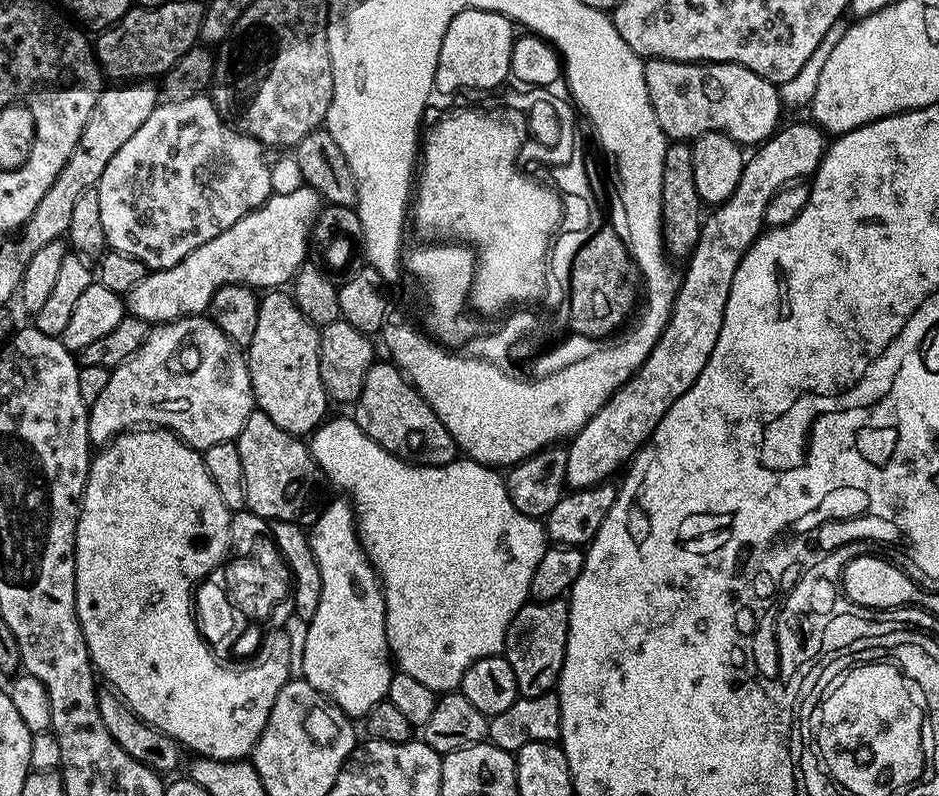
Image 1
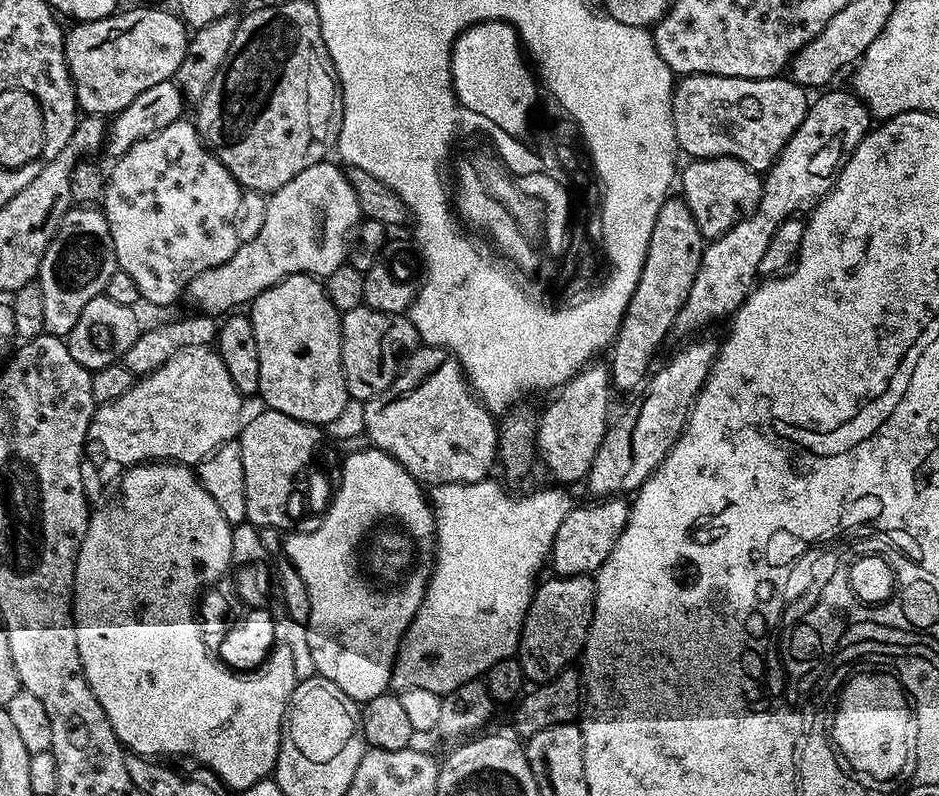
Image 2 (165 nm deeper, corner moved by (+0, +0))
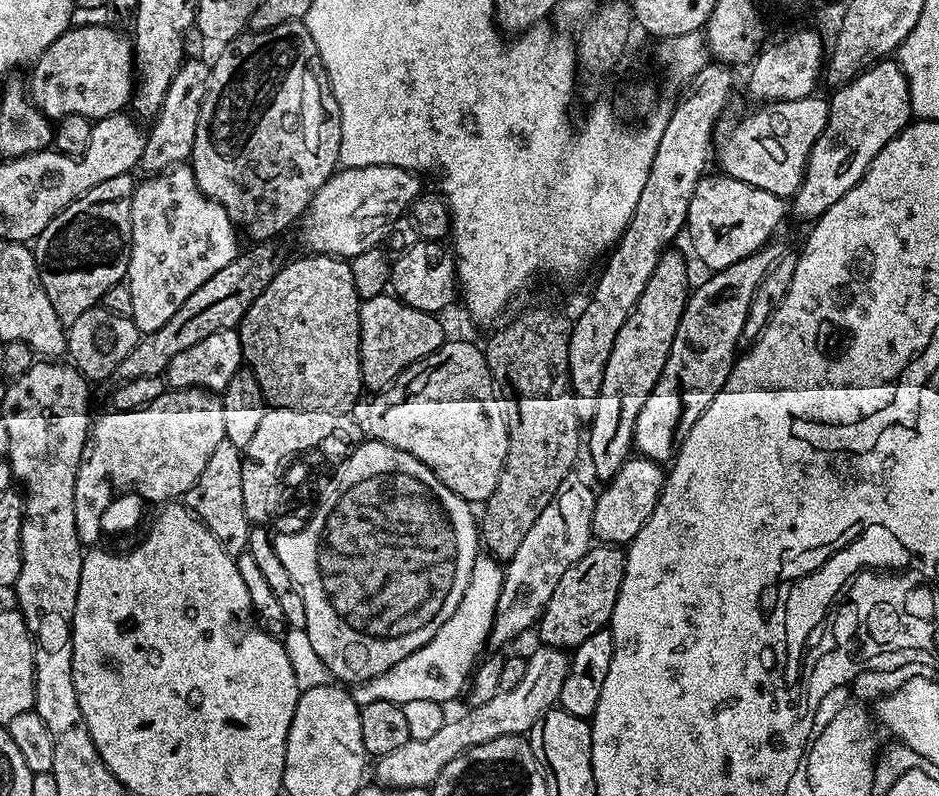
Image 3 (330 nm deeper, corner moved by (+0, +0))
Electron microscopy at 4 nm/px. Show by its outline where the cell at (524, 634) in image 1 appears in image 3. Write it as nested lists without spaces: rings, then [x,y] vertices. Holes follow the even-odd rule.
[[[592,546],[562,574],[538,625],[541,645],[575,650],[590,634],[598,634],[598,630],[609,627],[614,602],[618,602],[618,590],[622,586],[625,555],[625,549],[620,546]]]

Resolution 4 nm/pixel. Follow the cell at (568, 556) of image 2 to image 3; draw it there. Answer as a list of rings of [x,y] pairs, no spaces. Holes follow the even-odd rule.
[[[633,455],[614,474],[612,479],[599,489],[594,506],[594,518],[592,519],[593,537],[604,546],[627,546],[632,539],[646,526],[650,514],[654,514],[654,506],[660,497],[660,491],[664,488],[666,472],[661,465],[648,460],[645,456]]]

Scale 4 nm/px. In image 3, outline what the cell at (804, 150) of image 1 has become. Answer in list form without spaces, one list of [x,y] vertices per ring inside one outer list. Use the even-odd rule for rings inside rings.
[[[895,59],[877,60],[849,84],[841,84],[828,100],[828,125],[808,155],[808,169],[800,189],[790,200],[790,212],[800,220],[814,222],[846,190],[866,174],[870,162],[913,119],[908,79]]]

